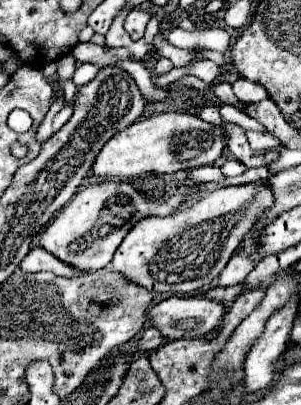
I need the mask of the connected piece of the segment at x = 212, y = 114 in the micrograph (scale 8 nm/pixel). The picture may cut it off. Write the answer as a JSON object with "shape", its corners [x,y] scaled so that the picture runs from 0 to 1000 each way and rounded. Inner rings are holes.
{"shape":[[[684,257],[684,262],[671,262],[671,267],[664,267],[664,291],[684,296],[684,301],[704,301],[704,306],[744,301],[744,296],[731,291],[731,281],[724,281],[724,262],[718,262],[718,257]]]}

